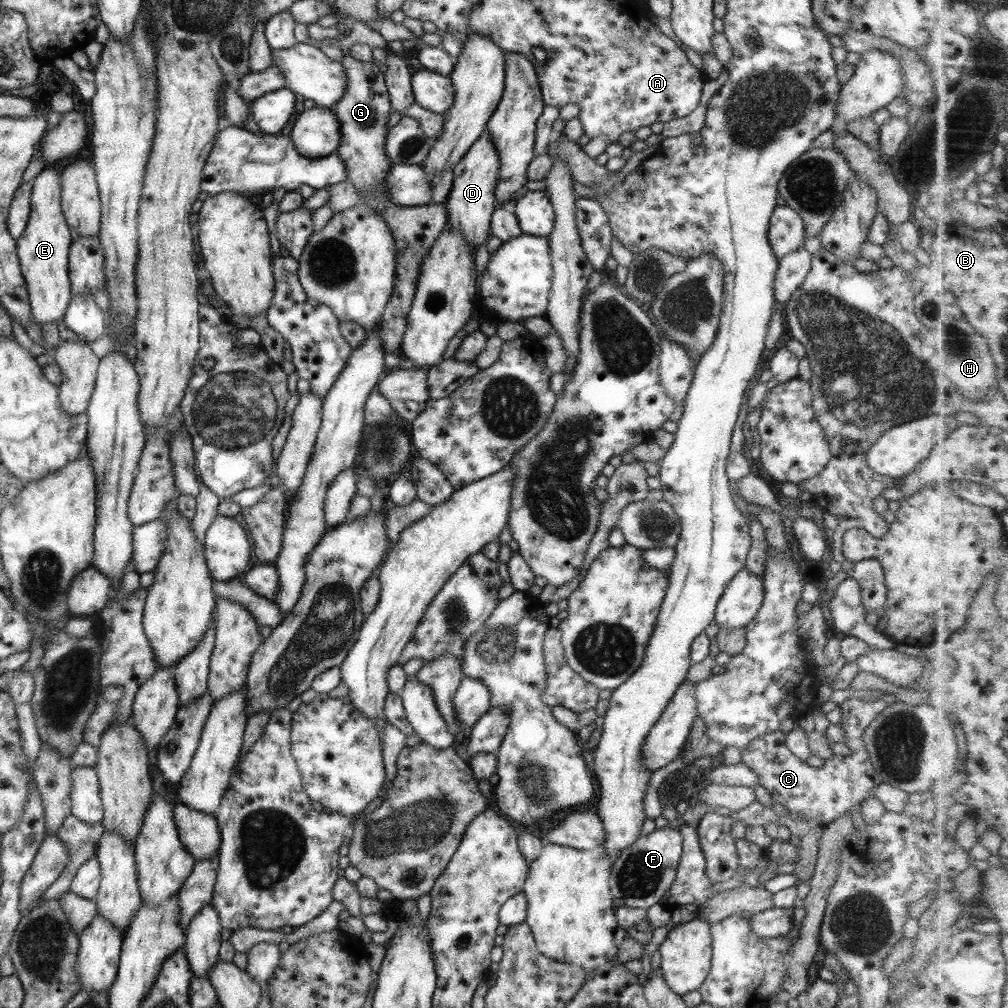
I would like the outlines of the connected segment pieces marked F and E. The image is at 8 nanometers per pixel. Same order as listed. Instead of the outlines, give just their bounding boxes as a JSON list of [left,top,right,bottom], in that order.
[[608,826,682,908],[16,166,74,325]]

